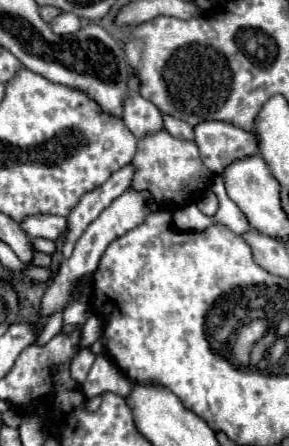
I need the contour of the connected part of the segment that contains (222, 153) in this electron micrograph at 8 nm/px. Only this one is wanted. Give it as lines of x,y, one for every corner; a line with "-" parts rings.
201,122
195,126
195,144
199,146
203,164
221,174
225,164
241,160
241,156
257,156
257,134
245,132
227,122

